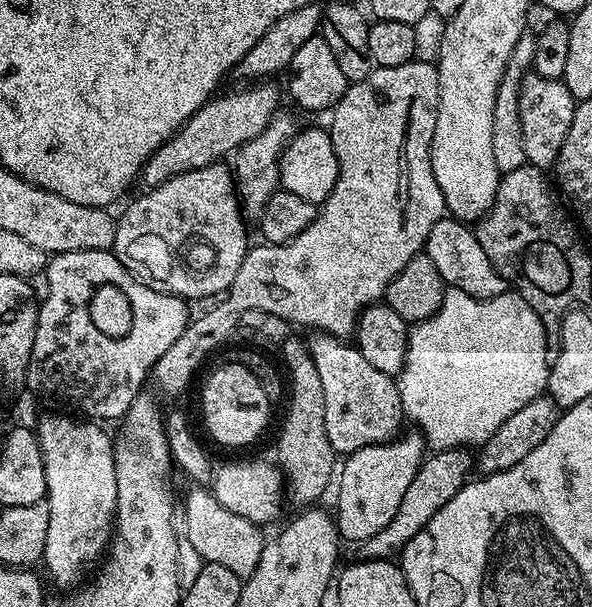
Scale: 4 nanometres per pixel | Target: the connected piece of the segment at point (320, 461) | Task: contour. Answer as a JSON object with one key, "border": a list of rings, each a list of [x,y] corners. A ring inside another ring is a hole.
{"border":[[[304,339],[287,341],[281,348],[281,356],[285,359],[289,405],[285,408],[281,433],[277,436],[275,460],[292,500],[301,504],[299,506],[313,506],[328,488],[330,491],[339,464],[338,453],[333,451],[331,441],[327,439],[327,422],[323,418],[323,381]]]}

